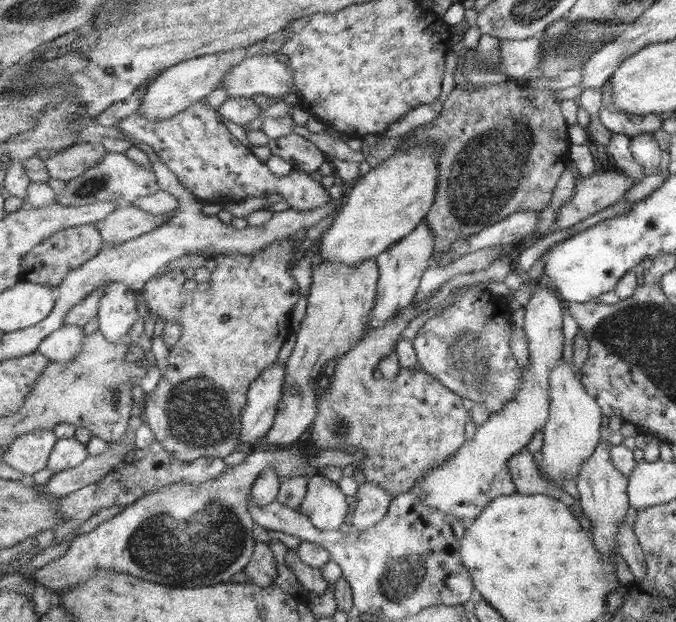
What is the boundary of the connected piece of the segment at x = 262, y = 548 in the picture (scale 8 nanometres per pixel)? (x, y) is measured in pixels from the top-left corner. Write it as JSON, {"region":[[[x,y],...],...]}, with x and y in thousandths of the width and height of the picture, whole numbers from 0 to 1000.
{"region":[[[396,873],[380,876],[374,900],[364,912],[364,923],[371,934],[382,937],[385,942],[398,944],[405,941],[411,923],[411,904]]]}

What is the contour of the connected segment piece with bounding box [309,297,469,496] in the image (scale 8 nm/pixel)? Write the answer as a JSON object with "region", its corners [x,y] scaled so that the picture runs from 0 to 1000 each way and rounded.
{"region":[[[633,477],[621,492],[612,486],[602,497],[595,497],[595,503],[589,503],[570,524],[553,531],[540,548],[524,556],[503,577],[490,619],[472,648],[472,667],[457,706],[457,712],[469,723],[509,725],[515,717],[538,723],[544,730],[538,749],[544,740],[550,740],[550,756],[541,756],[541,765],[547,765],[553,778],[568,781],[581,797],[609,789],[612,780],[630,760],[658,746],[688,714],[688,682],[694,667],[683,651],[683,635],[657,619],[645,603],[639,603],[624,588],[595,590],[586,609],[572,609],[561,603],[562,582],[587,566],[598,531],[607,524],[609,514],[615,514],[621,505],[633,498],[636,482],[639,477]]]}

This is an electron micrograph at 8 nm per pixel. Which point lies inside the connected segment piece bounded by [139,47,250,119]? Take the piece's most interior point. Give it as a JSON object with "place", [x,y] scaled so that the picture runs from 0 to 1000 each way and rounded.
{"place":[277,133]}

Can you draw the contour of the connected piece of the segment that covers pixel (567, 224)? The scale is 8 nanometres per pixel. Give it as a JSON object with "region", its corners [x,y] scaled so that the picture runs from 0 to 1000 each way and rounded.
{"region":[[[882,275],[870,285],[852,285],[849,314],[830,334],[817,360],[817,375],[837,370],[913,328],[939,299],[938,288],[911,275]]]}

